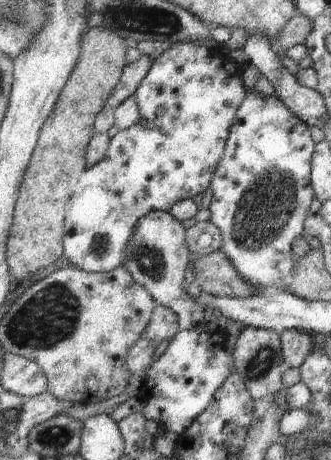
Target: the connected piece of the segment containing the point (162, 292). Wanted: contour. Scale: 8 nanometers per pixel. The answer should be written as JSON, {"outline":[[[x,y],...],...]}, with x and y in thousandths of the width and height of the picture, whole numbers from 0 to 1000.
{"outline":[[[492,457],[459,459],[420,483],[417,498],[408,500],[408,520],[396,520],[393,543],[384,546],[384,567],[372,578],[384,583],[384,589],[393,589],[414,615],[429,617],[432,624],[444,626],[444,633],[453,633],[453,639],[465,643],[483,663],[508,667],[535,680],[553,717],[571,717],[616,704],[619,680],[613,680],[613,667],[601,663],[592,650],[571,646],[559,633],[559,622],[574,607],[568,585],[580,578],[580,550],[559,528],[559,500],[547,480],[529,476],[517,461],[495,461]]]}

